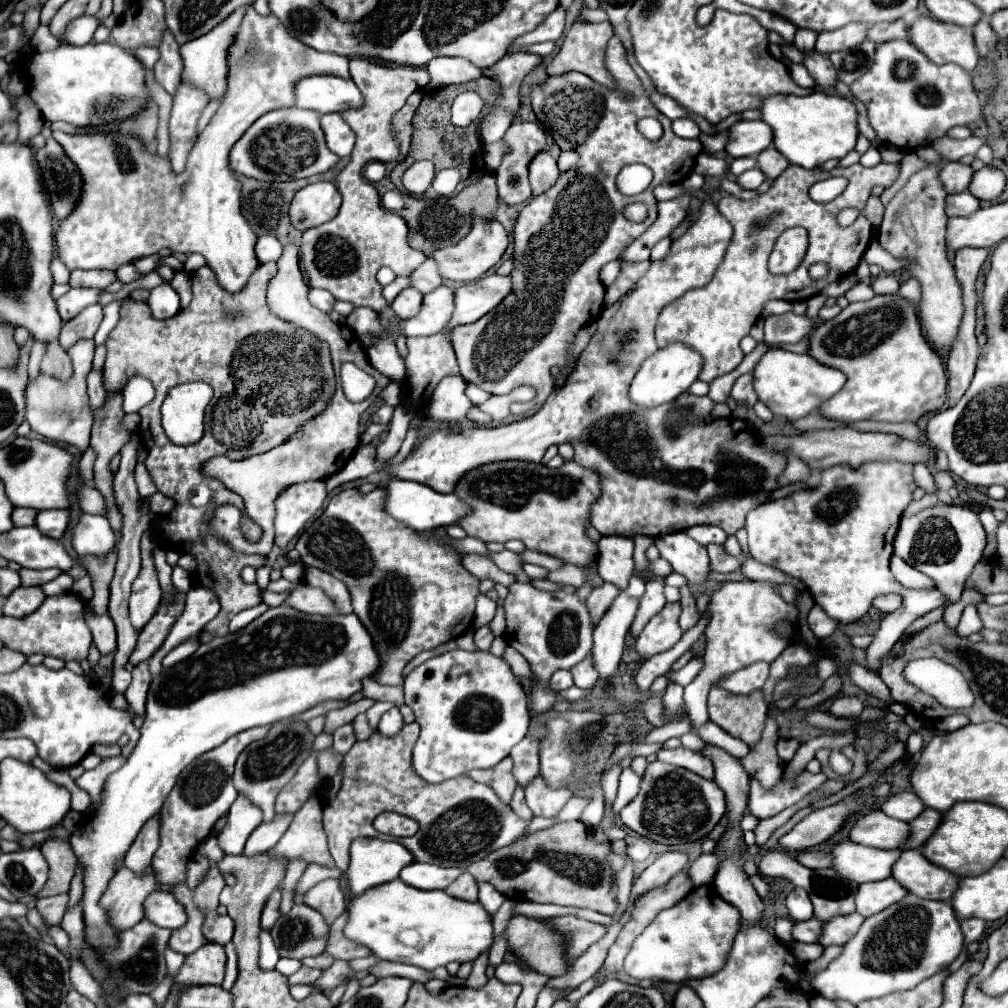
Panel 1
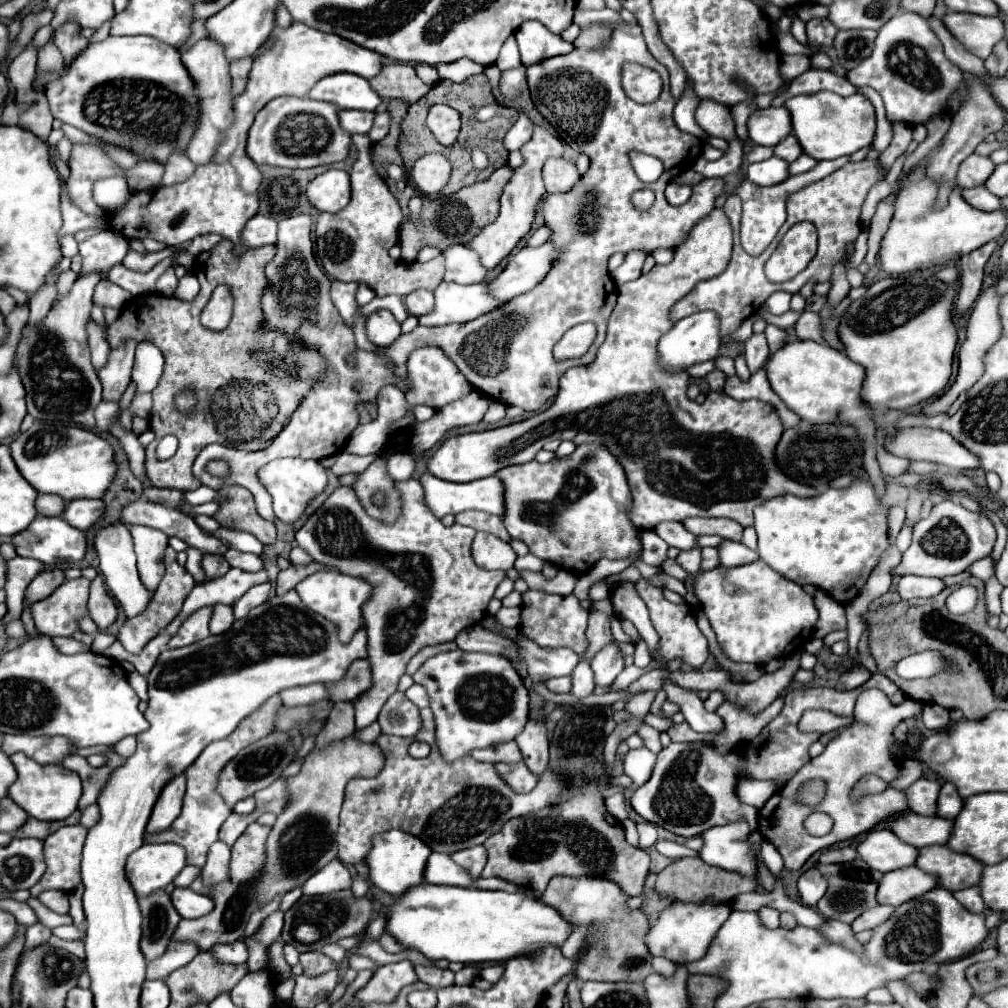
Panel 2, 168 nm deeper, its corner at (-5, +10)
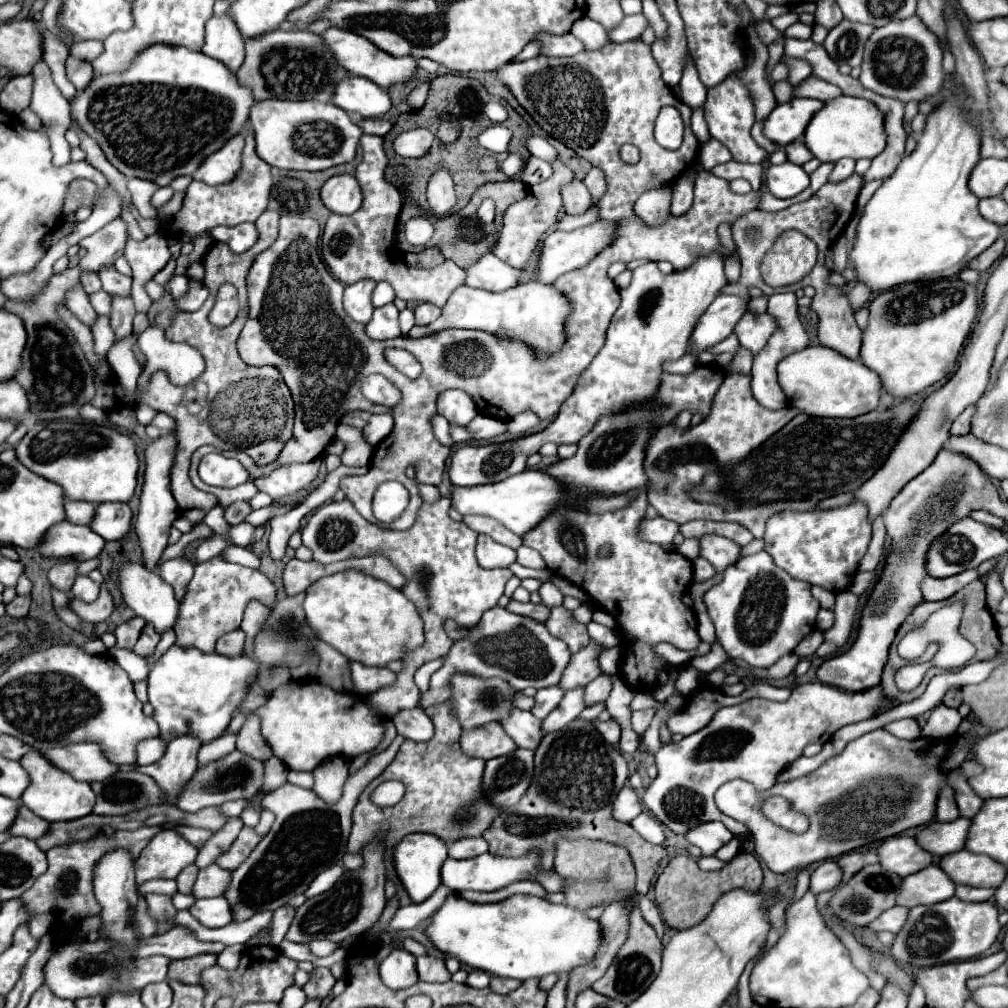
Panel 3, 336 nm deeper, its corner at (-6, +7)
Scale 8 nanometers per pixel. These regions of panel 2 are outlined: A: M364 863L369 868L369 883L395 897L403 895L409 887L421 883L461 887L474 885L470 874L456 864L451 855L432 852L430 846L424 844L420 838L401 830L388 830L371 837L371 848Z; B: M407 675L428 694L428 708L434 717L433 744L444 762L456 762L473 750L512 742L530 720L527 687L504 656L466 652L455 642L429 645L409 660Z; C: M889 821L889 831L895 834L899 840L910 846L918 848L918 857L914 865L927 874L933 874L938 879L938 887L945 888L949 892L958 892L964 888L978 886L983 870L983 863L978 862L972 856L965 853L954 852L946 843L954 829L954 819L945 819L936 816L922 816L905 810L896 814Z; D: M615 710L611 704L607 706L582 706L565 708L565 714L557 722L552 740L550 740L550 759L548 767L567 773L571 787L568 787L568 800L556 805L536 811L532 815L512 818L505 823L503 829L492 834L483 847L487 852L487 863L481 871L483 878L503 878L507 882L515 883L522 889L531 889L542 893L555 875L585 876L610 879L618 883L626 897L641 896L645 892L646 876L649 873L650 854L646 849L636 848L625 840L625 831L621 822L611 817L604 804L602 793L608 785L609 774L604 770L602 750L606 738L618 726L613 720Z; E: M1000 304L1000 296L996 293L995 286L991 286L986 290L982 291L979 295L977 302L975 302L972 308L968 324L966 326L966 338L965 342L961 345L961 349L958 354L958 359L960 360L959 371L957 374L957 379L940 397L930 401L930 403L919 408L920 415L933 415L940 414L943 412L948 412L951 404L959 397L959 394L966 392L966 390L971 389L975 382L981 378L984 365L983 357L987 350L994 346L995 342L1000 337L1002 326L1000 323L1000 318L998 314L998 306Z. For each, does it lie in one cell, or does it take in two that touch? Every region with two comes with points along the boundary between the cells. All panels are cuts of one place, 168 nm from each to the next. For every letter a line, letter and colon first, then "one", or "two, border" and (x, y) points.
A: two, border (432, 852), (428, 856), (423, 869), (424, 882)
B: two, border (457, 648), (432, 654), (412, 676)
C: two, border (945, 845), (924, 845), (918, 849)
D: one
E: one

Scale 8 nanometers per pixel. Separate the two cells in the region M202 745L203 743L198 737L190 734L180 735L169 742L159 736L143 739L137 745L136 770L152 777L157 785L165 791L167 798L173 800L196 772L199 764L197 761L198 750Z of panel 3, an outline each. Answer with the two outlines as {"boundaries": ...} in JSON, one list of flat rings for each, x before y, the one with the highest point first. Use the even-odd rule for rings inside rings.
{"boundaries":[[[180,735,168,742,160,760,145,766,138,765,136,770,152,777,165,791,167,798,173,800,196,772,198,750,202,745,198,737]],[[161,737,143,739,137,745,137,766,145,766,156,763,164,755,168,742]]]}

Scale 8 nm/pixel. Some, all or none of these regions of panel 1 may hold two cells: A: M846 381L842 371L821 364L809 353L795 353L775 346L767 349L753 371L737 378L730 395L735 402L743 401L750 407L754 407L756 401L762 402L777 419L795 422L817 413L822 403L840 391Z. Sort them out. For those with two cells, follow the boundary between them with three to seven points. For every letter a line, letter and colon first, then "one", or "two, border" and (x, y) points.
A: two, border (753, 371), (752, 385), (758, 400)

